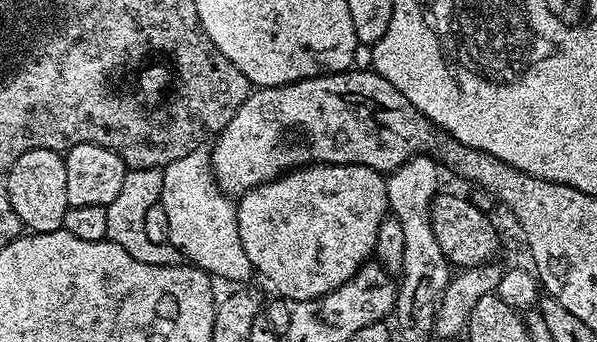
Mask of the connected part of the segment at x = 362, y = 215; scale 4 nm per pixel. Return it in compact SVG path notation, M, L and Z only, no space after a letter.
M310 164L242 192L236 201L239 242L251 258L254 273L262 272L274 293L290 302L314 300L343 286L374 255L379 226L389 212L385 182L382 173L367 166Z

